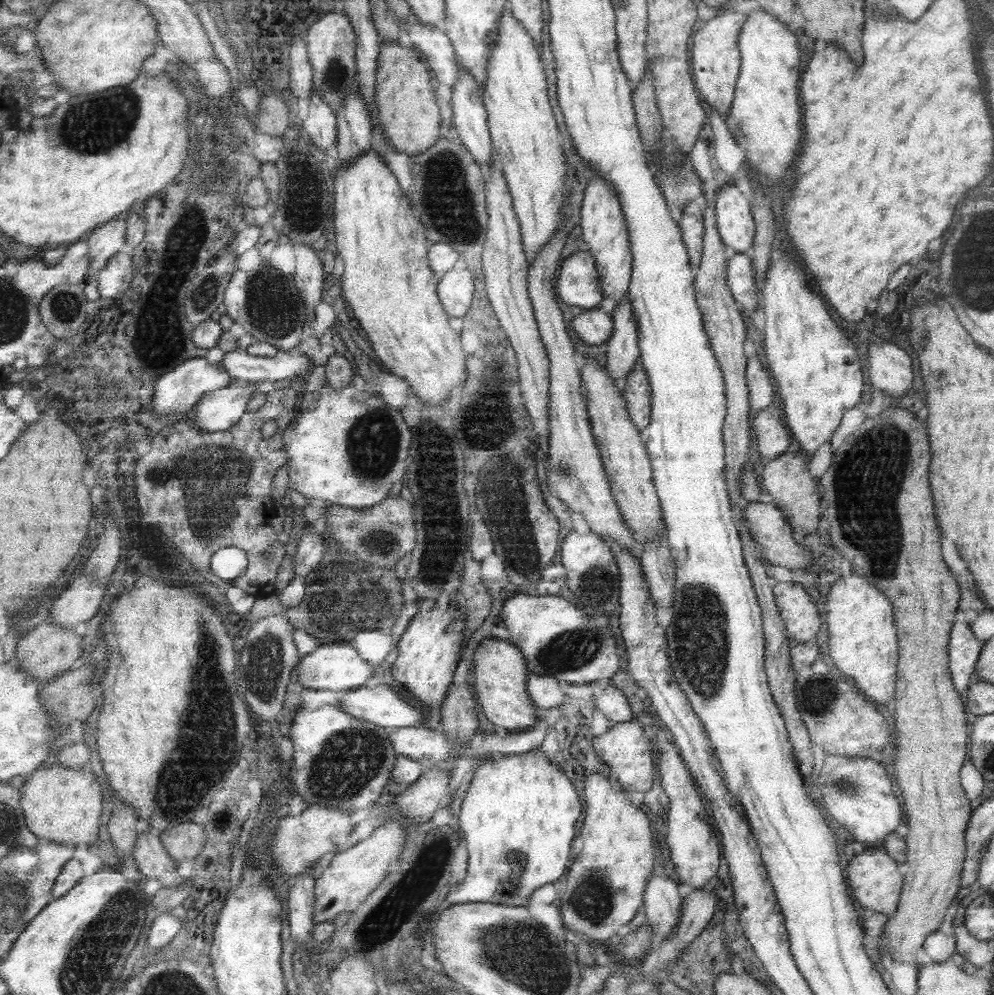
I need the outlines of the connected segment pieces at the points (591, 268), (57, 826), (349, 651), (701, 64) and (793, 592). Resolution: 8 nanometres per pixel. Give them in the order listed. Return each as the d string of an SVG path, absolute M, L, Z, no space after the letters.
M576 251L565 258L559 268L555 289L557 299L571 307L604 306L600 277L589 251Z
M60 761L54 762L50 768L40 768L34 776L29 776L25 786L21 789L24 809L28 825L41 839L47 838L66 846L76 847L82 844L96 844L101 839L101 823L104 814L104 789L98 776L92 771L80 769L78 771L66 769Z
M324 643L317 651L301 658L296 669L299 672L299 681L306 688L342 692L342 690L353 691L366 685L374 677L374 667L376 666L362 658L358 647L342 643Z
M740 10L720 11L693 33L690 40L690 63L696 91L705 104L720 114L728 114L731 109L741 63L738 35L746 17Z
M773 582L776 608L792 645L814 639L824 622L823 612L801 584Z

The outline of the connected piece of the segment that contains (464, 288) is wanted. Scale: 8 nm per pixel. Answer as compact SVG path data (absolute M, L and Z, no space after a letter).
M463 265L444 276L439 285L439 292L451 318L466 318L474 302L474 290L472 272Z

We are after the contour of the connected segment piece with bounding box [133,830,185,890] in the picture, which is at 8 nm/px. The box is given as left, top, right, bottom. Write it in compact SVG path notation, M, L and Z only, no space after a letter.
M158 831L140 833L133 858L138 862L139 873L144 877L158 879L162 883L162 889L174 890L185 881L178 872L179 863L168 852Z

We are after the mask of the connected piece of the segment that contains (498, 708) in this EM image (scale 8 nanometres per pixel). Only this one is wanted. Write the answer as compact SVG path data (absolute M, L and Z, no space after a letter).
M483 638L474 650L472 658L472 687L478 696L478 704L486 720L490 720L501 733L517 733L533 727L540 718L541 711L535 708L526 692L528 664L522 656L521 649L506 639Z

